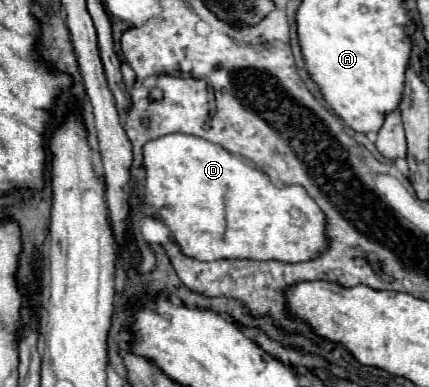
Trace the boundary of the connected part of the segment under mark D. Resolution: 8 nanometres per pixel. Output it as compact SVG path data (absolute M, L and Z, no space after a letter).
M172 133L172 135L166 135L166 137L160 137L156 141L148 141L146 143L146 147L144 147L144 169L146 169L144 205L152 207L156 217L168 225L168 229L172 231L172 235L174 235L176 243L180 245L182 253L188 255L188 257L196 257L196 259L202 259L202 261L214 261L214 259L256 259L256 261L268 261L268 259L276 259L276 261L286 261L286 263L300 263L300 261L316 259L320 253L324 253L328 249L326 215L316 205L316 201L306 193L306 189L302 189L302 185L282 185L282 187L278 187L278 185L274 185L270 181L270 177L266 173L262 173L256 167L248 165L240 157L234 157L232 153L226 153L226 149L222 149L220 145L214 145L214 143L206 141L206 139L198 139L198 137L192 137L192 135Z

